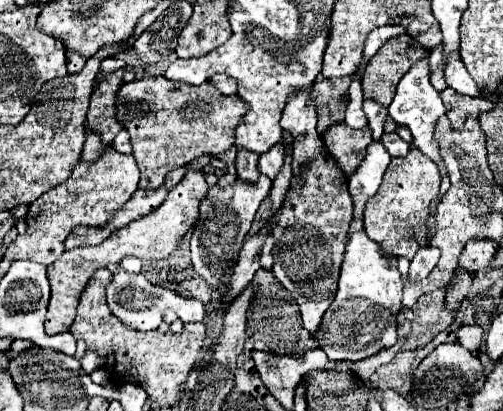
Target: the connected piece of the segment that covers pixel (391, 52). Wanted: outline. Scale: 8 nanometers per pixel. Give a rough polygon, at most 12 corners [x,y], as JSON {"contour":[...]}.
{"contour":[[389,39],[367,63],[363,95],[387,107],[401,77],[429,51]]}

